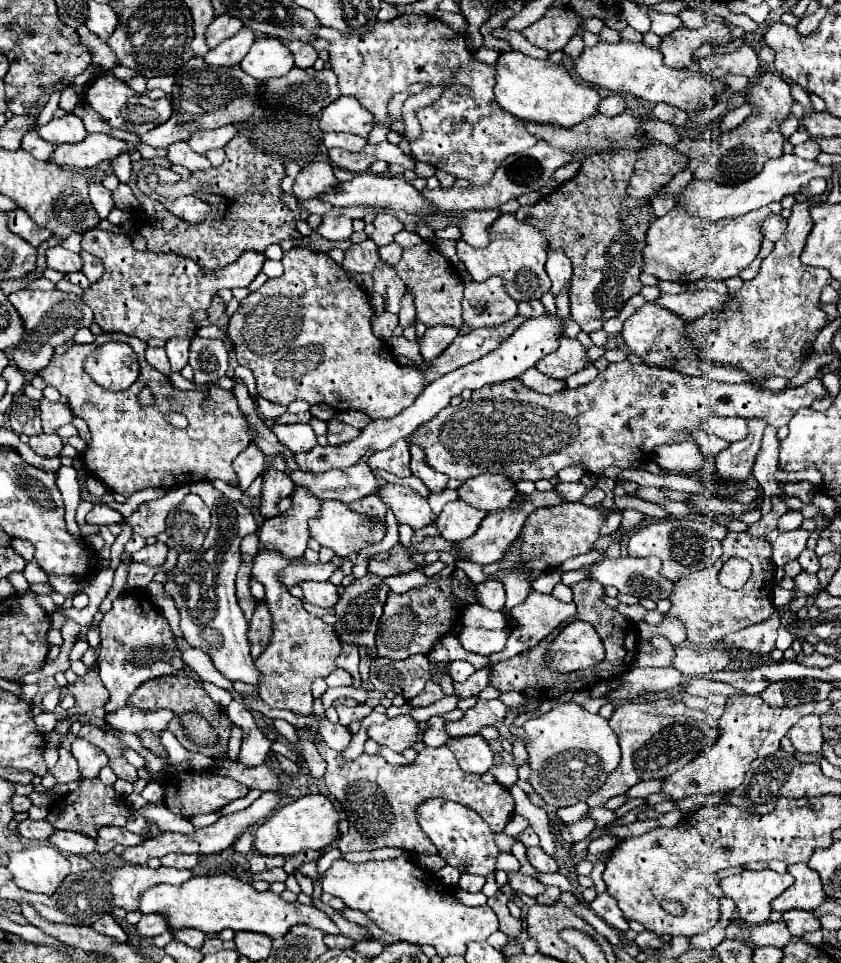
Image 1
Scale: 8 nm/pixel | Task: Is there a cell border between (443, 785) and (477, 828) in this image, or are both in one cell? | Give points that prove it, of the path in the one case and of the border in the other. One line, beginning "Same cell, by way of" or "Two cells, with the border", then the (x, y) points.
Two cells, with the border (429, 799), (439, 797), (452, 800), (464, 807), (468, 807), (469, 810), (477, 811), (478, 815), (488, 823), (490, 829), (495, 834)

